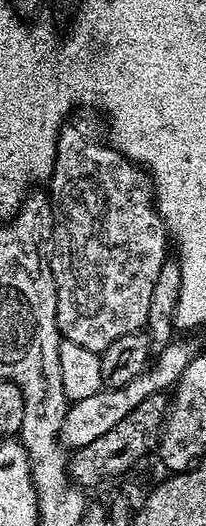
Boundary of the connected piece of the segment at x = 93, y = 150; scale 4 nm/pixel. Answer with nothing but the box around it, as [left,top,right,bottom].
[49,122,169,354]

